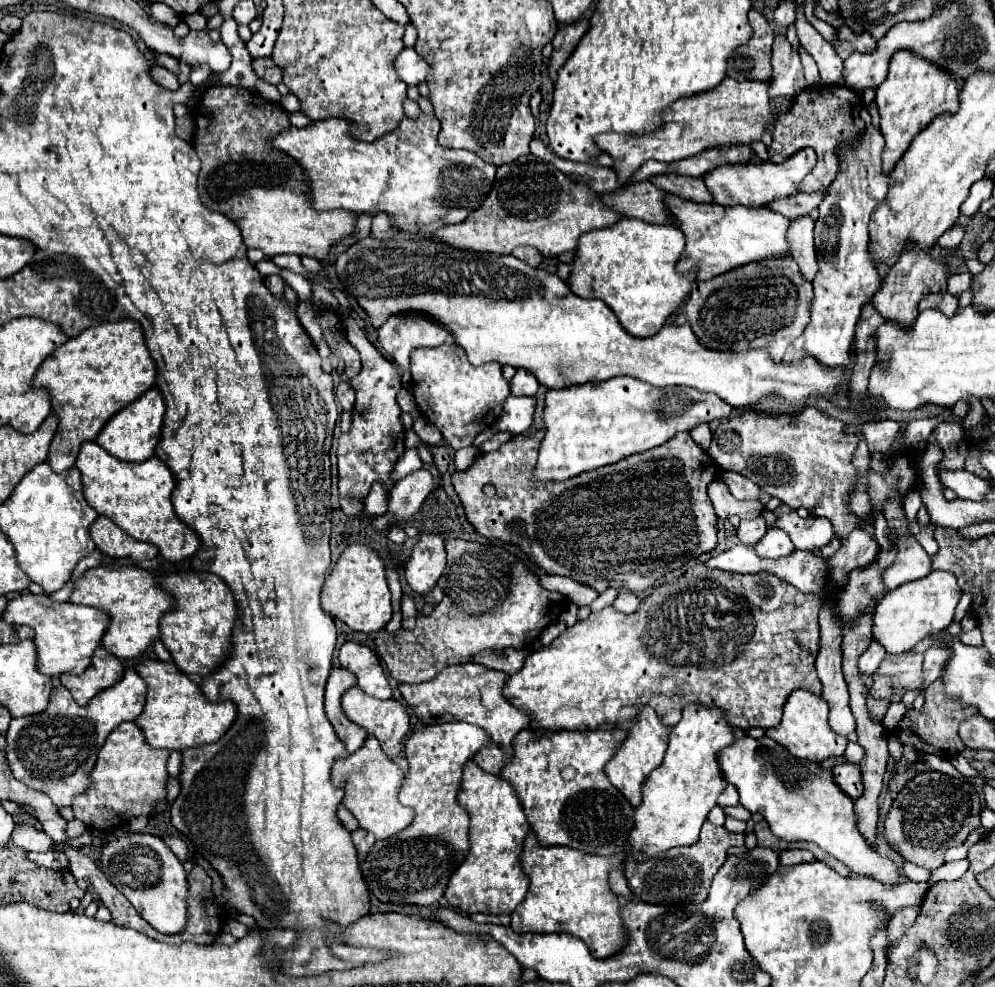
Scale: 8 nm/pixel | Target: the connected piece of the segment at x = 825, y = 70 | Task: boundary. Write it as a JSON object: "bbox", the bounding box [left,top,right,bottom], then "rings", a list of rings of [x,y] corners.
{"bbox":[795,15,843,85],"rings":[[[797,15],[795,29],[801,47],[815,59],[821,79],[827,85],[843,85],[843,75],[841,75],[843,61],[833,46],[823,39],[821,33],[803,15]]]}

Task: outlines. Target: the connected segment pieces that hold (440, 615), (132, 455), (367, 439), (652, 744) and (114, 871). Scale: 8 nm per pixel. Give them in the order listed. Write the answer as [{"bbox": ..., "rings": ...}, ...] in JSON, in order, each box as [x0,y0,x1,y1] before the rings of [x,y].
[{"bbox":[377,539,565,683],"rings":[[[447,539],[447,565],[437,581],[437,587],[445,593],[443,601],[429,613],[417,615],[415,629],[399,629],[397,633],[379,631],[377,633],[377,655],[399,683],[425,683],[435,679],[445,667],[467,663],[473,653],[481,649],[525,649],[527,643],[539,637],[543,627],[553,621],[553,607],[565,605],[565,597],[559,591],[547,591],[541,583],[537,573],[527,569],[527,565],[511,555],[501,545],[481,545],[477,541],[463,541],[463,539]]]},{"bbox":[95,389,165,461],"rings":[[[149,389],[139,401],[133,401],[125,409],[121,409],[99,433],[95,439],[103,449],[123,461],[147,461],[155,455],[155,447],[161,437],[163,429],[163,415],[165,415],[165,401],[159,389]]]},{"bbox":[337,317,405,499],"rings":[[[345,317],[345,333],[351,345],[361,353],[361,373],[351,379],[351,387],[357,393],[357,401],[353,407],[353,425],[351,431],[343,433],[337,443],[337,467],[339,467],[339,495],[365,499],[373,481],[387,483],[389,491],[393,483],[389,481],[389,473],[395,461],[405,451],[405,429],[401,425],[401,409],[397,405],[397,393],[401,389],[401,373],[387,361],[365,337],[355,319]]]},{"bbox":[605,707,671,807],"rings":[[[643,707],[639,711],[639,719],[633,725],[633,729],[629,731],[625,743],[621,745],[621,749],[615,753],[615,757],[605,767],[605,773],[607,773],[609,781],[629,799],[629,803],[633,807],[641,805],[643,781],[663,761],[663,755],[665,755],[665,749],[667,749],[667,741],[669,741],[669,731],[671,729],[661,723],[661,719],[657,717],[657,713],[651,707]]]},{"bbox":[101,833,187,935],"rings":[[[149,833],[109,835],[101,851],[101,869],[105,877],[131,901],[135,911],[159,933],[175,935],[187,927],[187,873],[183,869],[183,863],[175,857],[175,853],[161,837]]]}]

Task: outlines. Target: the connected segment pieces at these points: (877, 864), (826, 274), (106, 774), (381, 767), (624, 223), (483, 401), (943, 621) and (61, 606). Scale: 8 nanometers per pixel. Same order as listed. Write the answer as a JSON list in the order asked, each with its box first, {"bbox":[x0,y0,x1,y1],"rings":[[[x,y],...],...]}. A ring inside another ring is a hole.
[{"bbox":[719,737,899,887],"rings":[[[741,737],[719,753],[719,765],[725,779],[737,787],[741,805],[751,813],[761,813],[773,835],[783,841],[817,843],[823,851],[845,863],[853,873],[871,877],[885,887],[899,885],[897,863],[873,849],[859,833],[855,801],[835,785],[833,773],[823,769],[821,763],[799,761],[769,737]],[[795,771],[807,771],[805,779],[799,779]]]},{"bbox":[805,127,889,367],"rings":[[[869,127],[855,151],[845,151],[839,177],[831,183],[829,197],[819,205],[819,219],[815,223],[815,247],[819,259],[819,273],[813,279],[815,301],[811,305],[811,321],[805,327],[805,353],[819,357],[827,367],[849,365],[851,343],[855,337],[855,323],[861,307],[881,287],[877,265],[869,253],[869,219],[873,209],[885,201],[889,191],[889,175],[881,169],[881,153],[885,149],[883,137]]]},{"bbox":[73,723,167,831],"rings":[[[121,723],[107,737],[99,751],[97,765],[91,773],[91,785],[85,793],[73,799],[75,819],[83,821],[91,829],[107,831],[111,827],[123,827],[125,821],[139,815],[153,815],[155,807],[167,797],[167,749],[155,749],[147,745],[143,731],[137,723]]]},{"bbox":[331,735,415,839],"rings":[[[369,735],[363,747],[357,749],[353,755],[337,759],[333,763],[331,779],[335,787],[341,787],[345,791],[343,805],[359,821],[359,827],[371,831],[377,839],[387,839],[407,829],[415,819],[415,811],[397,801],[401,783],[405,779],[405,771],[401,771],[401,767],[383,753],[379,741],[373,735]]]},{"bbox":[567,217,697,337],"rings":[[[623,217],[607,229],[581,235],[567,283],[583,299],[605,301],[631,335],[651,337],[689,295],[691,283],[697,277],[695,269],[687,273],[677,271],[683,251],[685,237],[681,229]]]},{"bbox":[411,343,511,451],"rings":[[[455,343],[415,349],[411,353],[411,377],[411,391],[419,411],[441,431],[443,439],[455,451],[471,445],[477,433],[497,421],[503,409],[503,401],[511,393],[499,363],[485,363],[475,367],[467,361],[465,351]]]},{"bbox":[873,571,961,653],"rings":[[[931,571],[923,579],[903,583],[879,599],[873,615],[873,637],[889,653],[909,651],[921,639],[929,635],[939,635],[953,623],[959,599],[961,599],[961,589],[957,577],[949,571]]]},{"bbox":[3,595,111,677],"rings":[[[17,595],[9,599],[3,615],[7,623],[13,625],[29,625],[35,629],[35,645],[37,645],[37,663],[39,671],[53,677],[61,673],[83,673],[87,665],[91,665],[91,653],[101,645],[101,639],[111,623],[109,613],[87,607],[87,605],[75,605],[71,601],[67,603],[53,603],[47,599],[47,595]]]}]

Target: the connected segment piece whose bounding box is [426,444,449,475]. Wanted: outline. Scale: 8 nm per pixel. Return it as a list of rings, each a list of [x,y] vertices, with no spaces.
[[[426,444],[426,446],[433,451],[433,459],[435,459],[435,465],[437,465],[439,473],[445,475],[447,467],[449,467],[449,453],[447,453],[447,449],[439,447],[439,445],[431,446]]]

